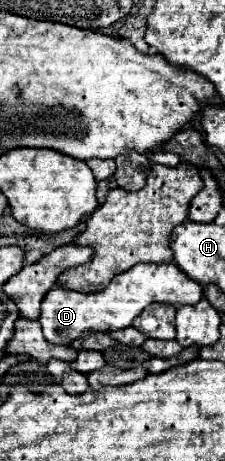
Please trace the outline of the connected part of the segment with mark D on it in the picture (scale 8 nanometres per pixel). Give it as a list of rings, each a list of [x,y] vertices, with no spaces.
[[[140,263],[126,273],[116,275],[102,293],[78,293],[66,287],[54,287],[42,301],[40,325],[44,337],[56,345],[70,345],[94,331],[118,331],[132,325],[132,321],[152,303],[164,305],[196,305],[202,299],[202,285],[182,273],[174,263]]]

